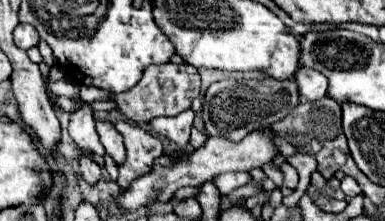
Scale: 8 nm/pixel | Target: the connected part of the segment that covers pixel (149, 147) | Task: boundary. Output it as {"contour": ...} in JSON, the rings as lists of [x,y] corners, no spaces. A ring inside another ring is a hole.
{"contour":[[[117,122],[115,128],[123,134],[125,138],[125,148],[127,148],[127,158],[123,164],[119,164],[119,176],[117,184],[121,188],[127,188],[135,178],[141,178],[147,174],[153,166],[153,160],[163,154],[161,142],[147,130],[129,124],[129,122]]]}

